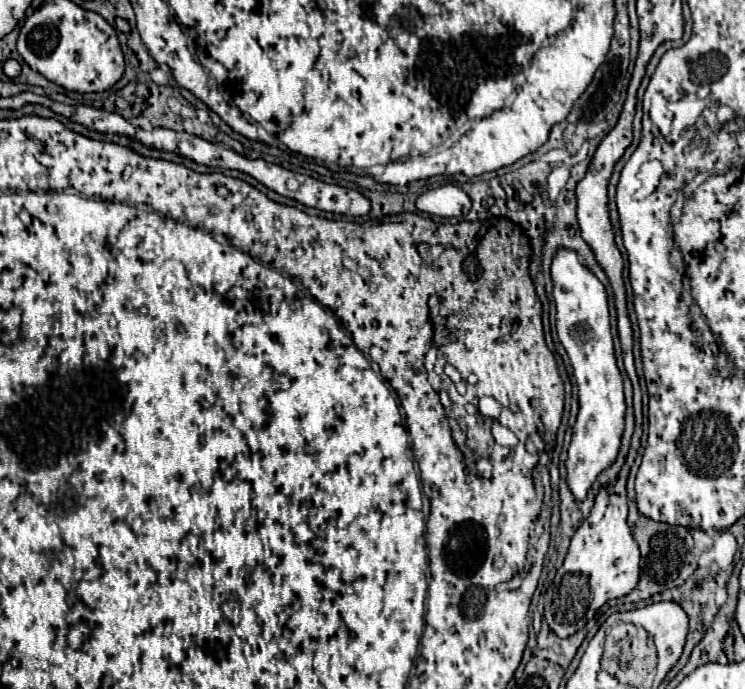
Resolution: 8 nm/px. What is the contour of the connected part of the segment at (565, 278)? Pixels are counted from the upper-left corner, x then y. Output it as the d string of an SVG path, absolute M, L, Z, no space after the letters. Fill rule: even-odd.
M559 247L553 263L551 263L551 279L553 279L553 299L557 305L557 335L559 341L563 343L571 365L573 365L573 375L577 379L579 387L579 415L577 423L573 427L573 439L567 451L567 485L577 503L587 499L587 493L595 479L615 463L619 447L621 447L621 435L625 429L625 397L623 397L623 379L615 363L613 355L613 337L611 337L611 327L609 327L609 309L607 309L607 291L603 283L595 277L595 273L581 261L581 257L567 247Z

